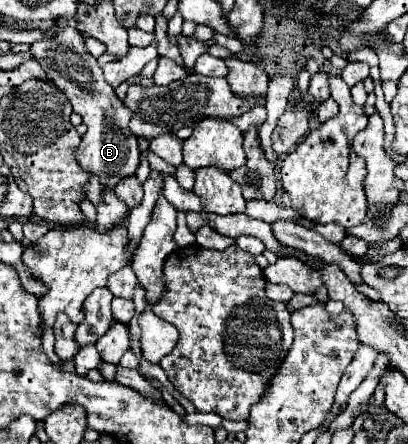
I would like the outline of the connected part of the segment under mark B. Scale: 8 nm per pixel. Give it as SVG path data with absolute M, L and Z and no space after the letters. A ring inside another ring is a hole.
M63 28L51 40L31 44L31 54L49 72L55 86L69 96L73 110L81 114L87 124L87 134L77 148L79 164L101 178L103 184L113 188L119 180L133 176L139 168L139 142L129 132L129 108L117 98L115 90L103 80L97 60L87 52L83 36L75 28Z

